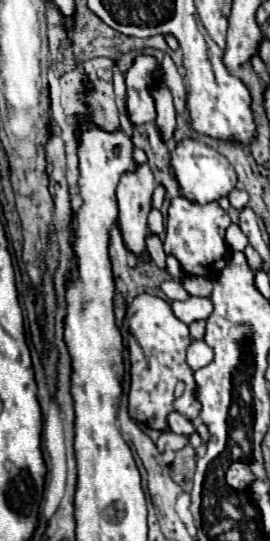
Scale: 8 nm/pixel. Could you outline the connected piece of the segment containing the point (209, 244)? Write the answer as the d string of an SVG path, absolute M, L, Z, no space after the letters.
M177 196L171 200L169 212L167 212L163 248L167 254L177 256L185 274L215 280L227 264L227 260L225 260L225 254L227 254L225 230L229 224L231 224L231 218L219 206L219 202L197 204L197 202L185 200L185 196Z

